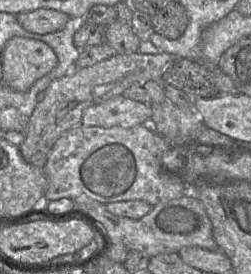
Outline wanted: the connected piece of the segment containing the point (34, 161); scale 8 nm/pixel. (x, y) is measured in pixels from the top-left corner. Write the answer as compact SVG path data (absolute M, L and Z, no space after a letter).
M141 52L115 54L95 65L77 69L66 76L53 80L28 119L23 141L19 145L22 157L29 164L44 168L55 142L63 133L82 124L83 112L88 107L123 95L131 86L148 81L161 82L163 75L178 58L180 57L162 52L158 54Z

